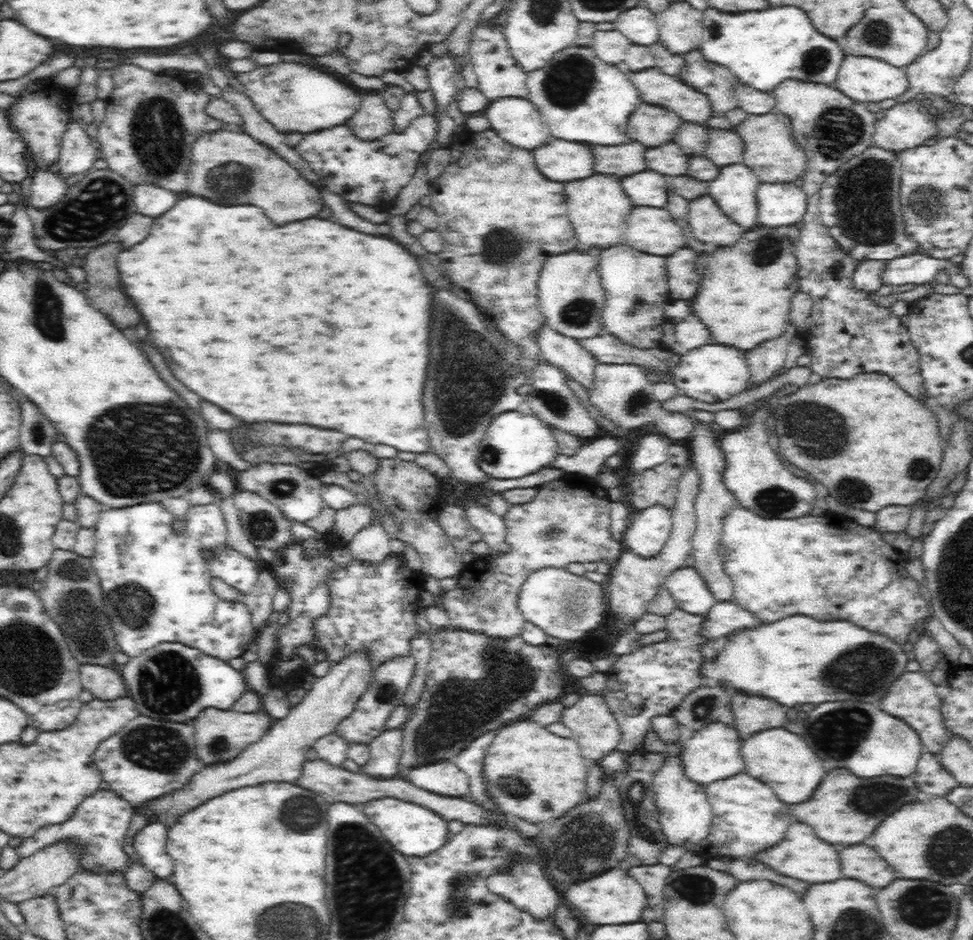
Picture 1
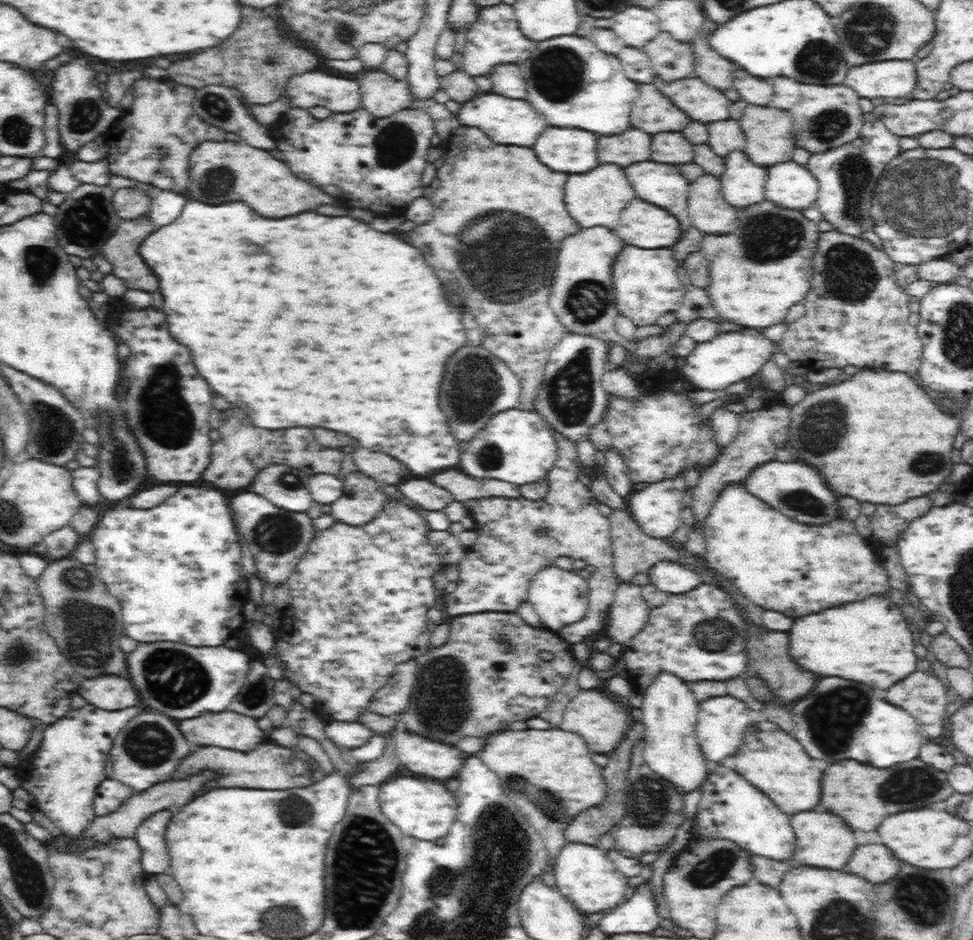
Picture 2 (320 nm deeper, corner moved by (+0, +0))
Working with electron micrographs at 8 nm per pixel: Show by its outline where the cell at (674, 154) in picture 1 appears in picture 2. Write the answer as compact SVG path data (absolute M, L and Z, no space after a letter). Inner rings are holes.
M672 132L672 134L660 134L660 136L652 136L652 162L660 162L660 164L690 164L692 162L692 144Z

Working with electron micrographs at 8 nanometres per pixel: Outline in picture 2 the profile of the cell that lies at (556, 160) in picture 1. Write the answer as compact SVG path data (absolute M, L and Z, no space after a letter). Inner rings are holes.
M546 128L534 144L534 152L554 172L586 174L598 166L596 136L590 132Z

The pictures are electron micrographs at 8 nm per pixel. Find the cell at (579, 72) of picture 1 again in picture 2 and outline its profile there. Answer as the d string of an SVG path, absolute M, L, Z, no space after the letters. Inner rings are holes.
M562 36L556 40L538 43L530 57L522 63L523 76L527 80L526 100L532 108L544 118L550 126L556 128L580 128L600 136L616 136L630 128L630 110L632 102L638 98L638 84L628 80L622 64L616 56L604 54L596 48L592 40L580 36Z

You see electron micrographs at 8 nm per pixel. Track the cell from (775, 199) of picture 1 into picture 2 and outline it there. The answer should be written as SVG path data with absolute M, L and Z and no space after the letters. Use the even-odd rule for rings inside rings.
M794 161L767 169L764 184L765 201L788 212L802 213L817 202L816 179L806 167Z

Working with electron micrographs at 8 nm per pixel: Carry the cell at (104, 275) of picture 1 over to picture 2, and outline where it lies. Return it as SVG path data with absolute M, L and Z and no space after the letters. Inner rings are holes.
M142 217L122 220L113 235L100 246L99 253L112 264L111 273L123 281L128 290L154 292L156 280L138 257L138 246L156 227Z

